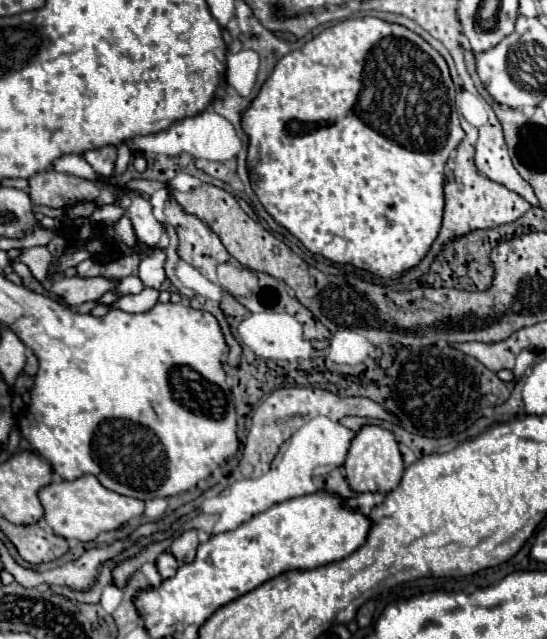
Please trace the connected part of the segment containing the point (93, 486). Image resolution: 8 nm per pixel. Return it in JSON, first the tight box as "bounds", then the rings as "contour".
{"bounds":[38,475,144,541],"contour":[[[84,475],[74,481],[50,483],[48,487],[40,489],[38,495],[44,505],[46,523],[54,529],[56,535],[60,535],[64,539],[94,541],[100,533],[114,531],[114,529],[122,527],[126,521],[140,517],[144,511],[144,501],[104,489],[100,485],[100,481],[96,481],[96,477],[92,477],[92,475]]]}

